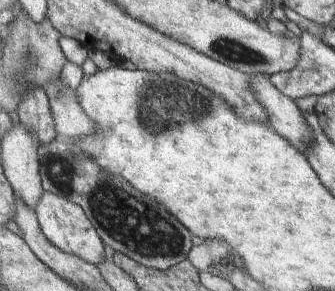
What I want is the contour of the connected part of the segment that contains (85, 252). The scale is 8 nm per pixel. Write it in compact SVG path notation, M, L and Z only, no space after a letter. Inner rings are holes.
M44 190L38 205L36 205L35 214L42 233L60 251L70 255L77 255L80 259L85 259L92 265L100 265L100 263L104 263L107 260L104 249L105 244L101 240L100 234L79 205L68 201L65 197L60 197L50 193L48 190Z

